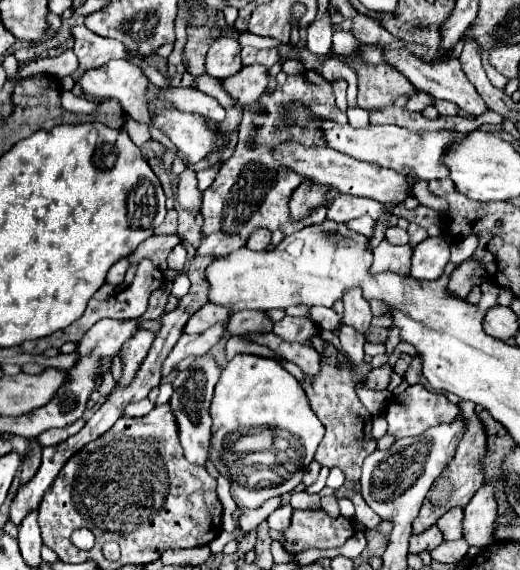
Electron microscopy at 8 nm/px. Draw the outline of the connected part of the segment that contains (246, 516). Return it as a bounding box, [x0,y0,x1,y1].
[240,497,282,533]

